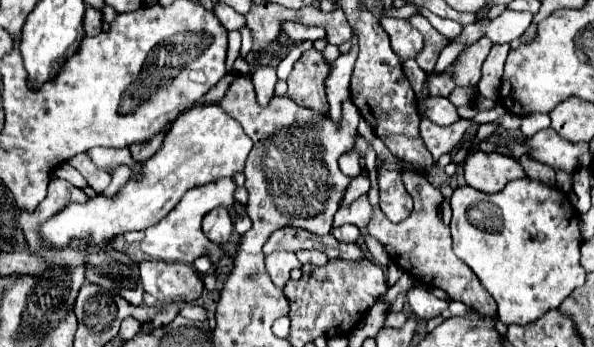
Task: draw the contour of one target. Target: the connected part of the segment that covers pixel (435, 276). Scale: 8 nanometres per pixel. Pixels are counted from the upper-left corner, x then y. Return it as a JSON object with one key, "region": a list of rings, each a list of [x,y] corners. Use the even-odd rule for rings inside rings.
{"region":[[[406,169],[400,173],[402,173],[402,181],[406,185],[406,191],[414,199],[414,209],[412,209],[410,217],[404,219],[402,223],[392,223],[378,207],[374,207],[370,223],[368,223],[368,235],[374,237],[376,241],[380,241],[384,245],[384,249],[388,251],[390,259],[394,259],[394,263],[400,269],[416,275],[414,279],[418,279],[420,283],[424,283],[428,287],[438,287],[438,289],[446,291],[452,301],[462,301],[466,307],[476,309],[482,315],[494,317],[496,315],[494,299],[480,285],[478,277],[474,277],[474,271],[464,261],[454,257],[450,229],[448,229],[448,225],[444,225],[444,221],[440,219],[440,213],[438,213],[438,207],[444,199],[442,193],[438,189],[434,189],[426,181],[426,177],[422,177],[420,173],[406,171]]]}

